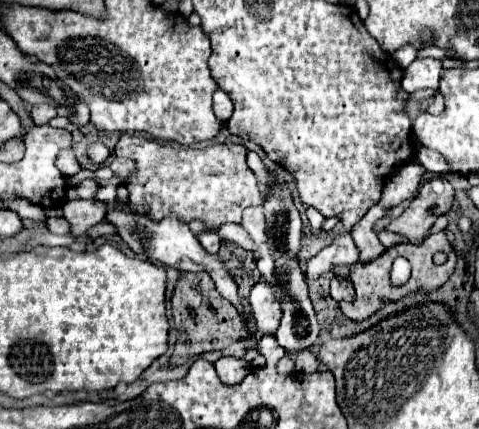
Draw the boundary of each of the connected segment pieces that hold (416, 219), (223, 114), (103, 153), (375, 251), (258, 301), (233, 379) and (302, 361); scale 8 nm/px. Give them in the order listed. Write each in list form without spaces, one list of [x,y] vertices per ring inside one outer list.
[[[444,175],[434,177],[434,179],[430,179],[430,181],[426,181],[422,185],[422,191],[412,199],[410,207],[398,219],[394,219],[386,229],[388,231],[394,231],[394,233],[404,233],[414,243],[420,243],[422,241],[422,235],[432,227],[432,223],[452,207],[452,199],[454,199],[454,187],[452,187],[452,183]]]
[[[218,89],[213,95],[213,110],[214,115],[220,119],[220,121],[228,121],[230,115],[232,115],[232,99],[230,95],[224,91],[224,89]]]
[[[94,143],[94,145],[90,145],[88,147],[88,155],[90,155],[90,159],[94,161],[94,163],[102,163],[106,157],[108,157],[108,147],[106,145],[102,145],[102,143]]]
[[[374,205],[374,207],[364,215],[364,219],[352,229],[352,239],[354,239],[356,247],[358,247],[358,251],[360,251],[360,257],[358,257],[356,263],[346,265],[348,271],[352,271],[354,265],[364,265],[364,263],[370,263],[370,261],[378,259],[378,257],[386,251],[386,247],[378,241],[376,233],[372,231],[374,221],[380,219],[380,217],[384,217],[384,215],[386,215],[386,209],[380,207],[380,205]]]
[[[256,283],[248,297],[256,331],[260,335],[274,335],[280,323],[280,303],[274,289],[268,283]]]
[[[220,357],[214,363],[222,383],[226,385],[236,385],[248,375],[248,361],[246,359],[236,359],[236,357]]]
[[[300,351],[294,355],[294,363],[296,363],[296,371],[298,373],[314,373],[318,369],[318,359],[312,351]]]

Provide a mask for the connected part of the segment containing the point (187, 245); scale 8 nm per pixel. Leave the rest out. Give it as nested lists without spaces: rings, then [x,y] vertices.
[[[112,177],[108,181],[102,181],[100,183],[100,189],[96,193],[96,199],[100,201],[106,201],[108,207],[110,207],[110,213],[108,213],[108,221],[114,223],[118,227],[118,235],[126,241],[126,245],[136,253],[136,255],[144,255],[148,259],[154,259],[154,261],[160,261],[162,267],[172,267],[172,269],[178,269],[178,271],[192,271],[192,273],[200,273],[200,271],[208,271],[210,277],[214,279],[216,283],[216,289],[218,293],[228,299],[230,303],[234,303],[238,307],[238,311],[242,313],[244,321],[246,321],[246,309],[244,309],[244,301],[242,297],[238,295],[238,285],[236,285],[236,279],[234,275],[224,267],[224,263],[220,261],[218,255],[210,255],[202,249],[202,245],[198,243],[198,237],[188,229],[186,223],[180,223],[176,217],[166,217],[162,219],[160,223],[154,223],[150,221],[148,217],[140,217],[136,213],[132,213],[126,205],[122,209],[116,209],[116,187],[120,185],[120,179]]]

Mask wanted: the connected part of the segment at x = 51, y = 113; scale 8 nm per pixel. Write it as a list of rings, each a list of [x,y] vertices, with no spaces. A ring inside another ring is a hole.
[[[46,103],[46,105],[34,105],[34,107],[30,109],[30,117],[32,117],[32,121],[34,121],[36,125],[46,125],[52,117],[56,117],[56,111],[54,111],[54,107],[50,107],[48,103]]]

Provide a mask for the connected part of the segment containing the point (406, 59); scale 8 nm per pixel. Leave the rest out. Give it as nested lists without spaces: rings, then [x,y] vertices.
[[[406,45],[406,47],[402,47],[402,49],[398,49],[392,57],[394,57],[394,61],[402,67],[402,69],[406,69],[408,65],[410,65],[410,55],[416,55],[418,53],[418,49],[420,47],[414,47],[414,45]]]

